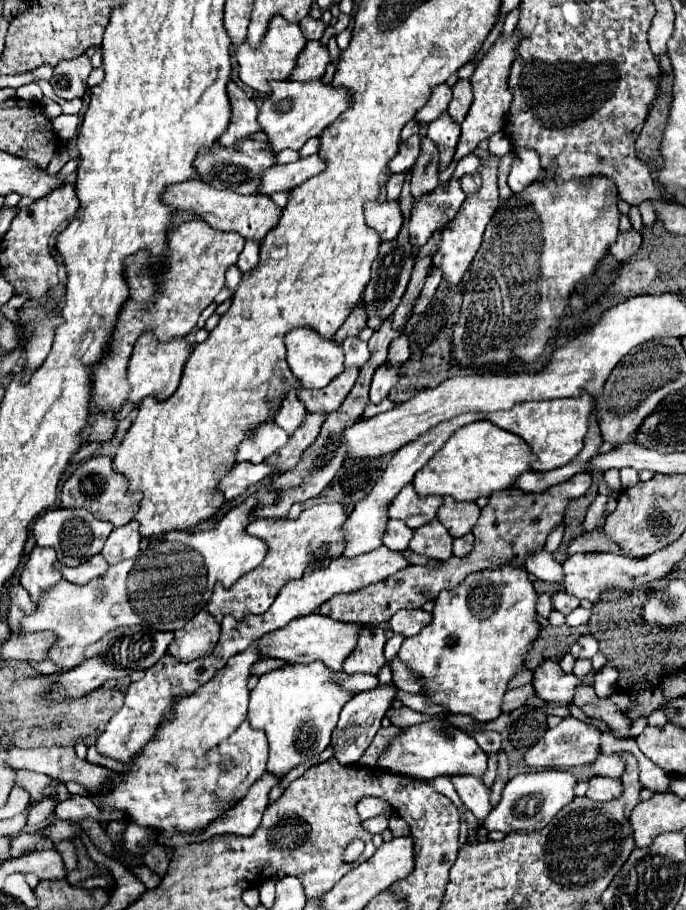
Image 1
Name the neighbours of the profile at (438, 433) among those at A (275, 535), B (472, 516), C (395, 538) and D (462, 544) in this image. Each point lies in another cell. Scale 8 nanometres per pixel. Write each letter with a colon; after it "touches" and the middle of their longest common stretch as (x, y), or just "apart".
A: touches (344, 534)
B: apart
C: touches (384, 532)
D: apart

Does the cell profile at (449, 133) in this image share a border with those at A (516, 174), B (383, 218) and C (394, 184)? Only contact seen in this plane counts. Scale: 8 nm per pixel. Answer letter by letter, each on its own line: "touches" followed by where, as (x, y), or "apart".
A: apart
B: apart
C: apart

